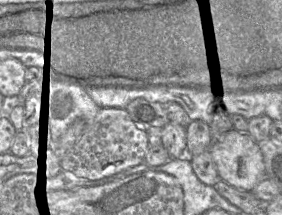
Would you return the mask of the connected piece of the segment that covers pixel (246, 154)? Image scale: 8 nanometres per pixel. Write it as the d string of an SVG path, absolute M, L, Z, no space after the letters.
M231 129L209 148L222 181L251 191L265 176L264 159L259 145L247 133Z

